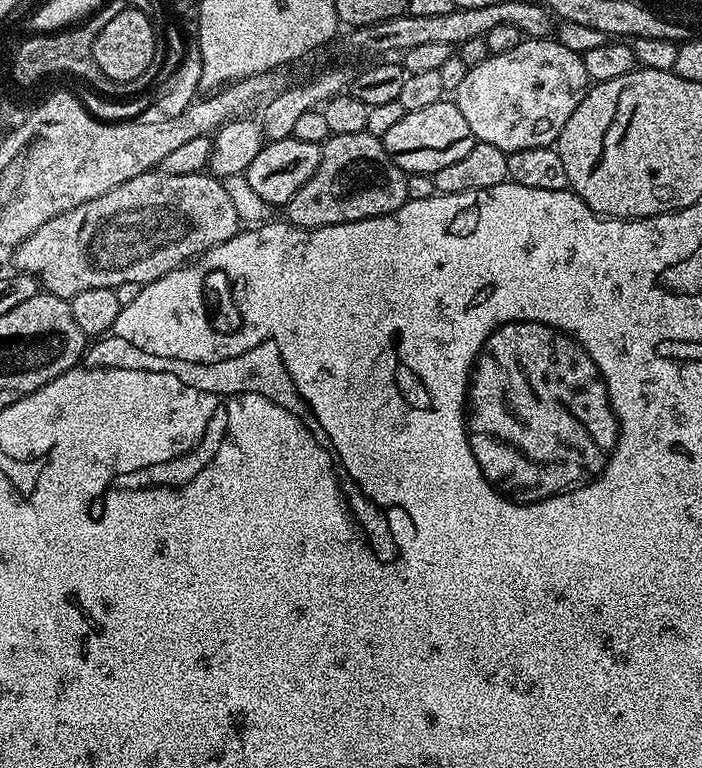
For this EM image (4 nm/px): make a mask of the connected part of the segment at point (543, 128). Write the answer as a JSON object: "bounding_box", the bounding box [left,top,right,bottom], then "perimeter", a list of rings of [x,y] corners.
{"bounding_box":[454,38,590,153],"perimeter":[[[524,38],[518,46],[514,46],[514,50],[497,56],[489,54],[486,62],[468,69],[454,93],[454,103],[458,110],[462,110],[462,118],[466,118],[479,143],[498,146],[498,150],[510,153],[555,145],[556,139],[562,134],[562,126],[566,126],[570,114],[578,110],[578,102],[582,102],[589,87],[590,81],[581,53],[570,50],[556,38]]]}

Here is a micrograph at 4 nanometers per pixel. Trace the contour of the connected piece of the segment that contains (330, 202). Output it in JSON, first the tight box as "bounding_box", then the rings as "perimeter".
{"bounding_box":[287,130,409,228],"perimeter":[[[367,130],[358,134],[329,135],[320,149],[318,170],[314,170],[311,178],[288,200],[287,223],[298,228],[325,228],[328,224],[345,224],[369,220],[375,216],[388,216],[409,200],[406,194],[407,181],[406,173],[392,161],[390,154],[386,154],[381,137],[371,136]]]}

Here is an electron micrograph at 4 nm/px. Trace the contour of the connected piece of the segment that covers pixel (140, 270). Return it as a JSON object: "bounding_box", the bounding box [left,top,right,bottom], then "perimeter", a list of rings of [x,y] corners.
{"bounding_box":[14,170,242,298],"perimeter":[[[153,170],[138,174],[138,178],[130,178],[130,182],[122,182],[122,186],[114,186],[106,194],[94,198],[90,202],[82,202],[82,206],[74,206],[74,210],[66,210],[66,214],[58,214],[58,218],[50,218],[46,226],[38,226],[30,238],[26,238],[21,244],[17,244],[14,249],[16,255],[16,268],[19,271],[28,273],[29,276],[36,277],[42,285],[43,291],[53,292],[56,296],[71,298],[77,296],[82,290],[94,290],[95,288],[117,288],[126,282],[134,282],[141,286],[154,282],[162,278],[170,270],[187,265],[191,256],[199,257],[208,251],[209,248],[218,246],[230,238],[234,238],[236,233],[241,231],[242,225],[238,218],[238,213],[234,211],[234,205],[230,203],[230,197],[226,195],[223,183],[211,174],[195,172],[194,174],[166,174],[163,170]]]}

